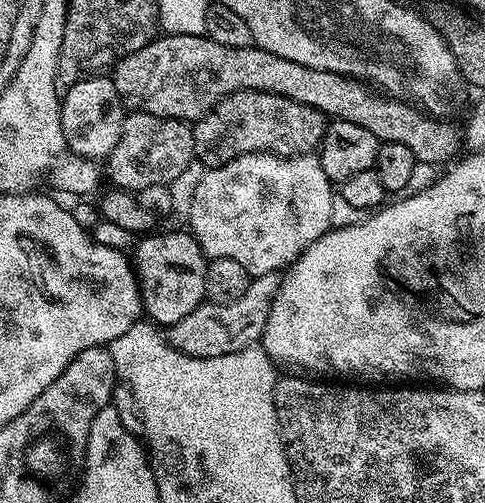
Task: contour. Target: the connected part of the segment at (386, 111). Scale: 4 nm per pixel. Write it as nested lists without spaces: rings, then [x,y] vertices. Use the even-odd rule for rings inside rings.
[[[191,34],[158,35],[143,50],[135,50],[135,54],[127,54],[117,61],[111,69],[117,97],[126,109],[135,112],[155,114],[159,118],[196,122],[213,111],[223,98],[236,92],[255,90],[279,94],[283,98],[291,98],[303,106],[311,106],[319,110],[326,118],[336,118],[355,122],[355,126],[363,126],[375,134],[379,142],[403,142],[411,154],[415,154],[418,165],[445,164],[448,165],[457,151],[462,151],[463,136],[453,122],[439,122],[438,117],[428,115],[420,108],[403,100],[395,100],[391,96],[374,90],[363,80],[353,80],[349,76],[331,74],[327,70],[311,70],[311,66],[299,66],[299,62],[290,62],[288,58],[279,58],[279,54],[271,54],[259,47],[232,48],[219,46],[207,35],[192,36]]]

